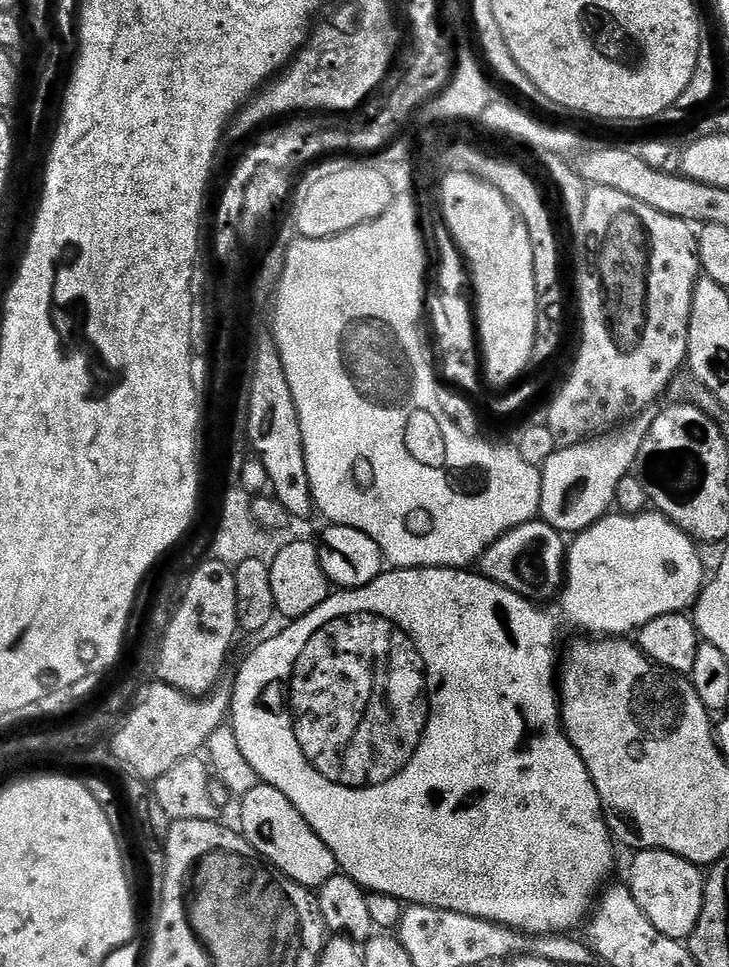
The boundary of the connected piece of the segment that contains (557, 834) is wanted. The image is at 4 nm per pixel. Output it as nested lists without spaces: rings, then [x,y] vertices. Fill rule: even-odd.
[[[655,510],[615,515],[604,515],[584,531],[575,533],[573,540],[576,541],[571,541],[567,545],[566,579],[563,581],[563,587],[558,593],[560,605],[557,606],[556,613],[543,612],[540,609],[543,607],[537,601],[522,597],[515,593],[514,590],[507,589],[504,585],[495,584],[476,570],[465,570],[463,568],[392,568],[391,570],[385,570],[381,576],[374,578],[374,582],[370,582],[366,586],[351,590],[340,590],[335,594],[330,594],[326,598],[326,602],[322,602],[322,606],[310,610],[310,614],[306,614],[301,620],[291,621],[287,626],[284,626],[288,628],[282,629],[277,636],[272,636],[269,640],[262,641],[241,662],[240,669],[236,672],[236,685],[230,688],[232,697],[230,726],[238,738],[238,746],[245,756],[246,762],[250,762],[250,766],[254,766],[257,777],[263,783],[282,790],[282,794],[286,794],[286,798],[290,798],[290,802],[294,802],[298,814],[302,814],[302,818],[306,818],[306,822],[310,822],[314,834],[318,834],[318,838],[322,838],[322,842],[326,842],[326,846],[330,846],[330,854],[334,854],[337,869],[343,875],[354,878],[354,882],[358,882],[361,888],[368,892],[390,894],[405,905],[417,904],[418,906],[430,906],[438,910],[454,910],[458,914],[470,914],[474,918],[482,918],[486,922],[494,922],[507,928],[516,928],[519,932],[527,932],[529,934],[568,934],[576,930],[572,928],[578,927],[580,923],[581,927],[589,919],[602,889],[609,883],[608,875],[611,874],[612,867],[616,864],[616,852],[612,849],[614,837],[609,832],[608,824],[604,820],[605,811],[600,806],[598,790],[586,770],[586,762],[582,762],[578,750],[574,750],[570,738],[565,734],[564,721],[560,719],[560,698],[557,688],[558,648],[556,652],[556,639],[560,636],[560,627],[565,624],[568,628],[577,628],[580,631],[577,633],[587,634],[592,638],[624,638],[629,634],[635,633],[642,626],[646,626],[646,622],[650,622],[662,614],[687,613],[695,605],[697,598],[700,596],[700,591],[704,589],[706,583],[704,560],[700,557],[699,550],[701,551],[701,549],[698,547],[697,541],[693,540],[691,536],[687,536],[672,520],[668,520],[661,512]]]

